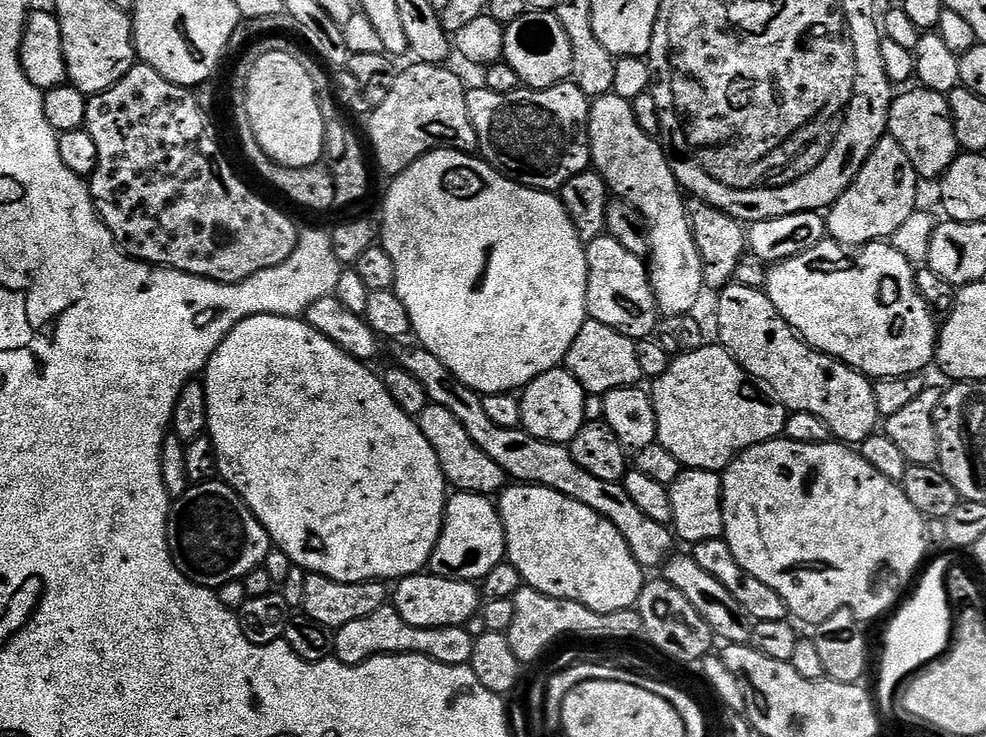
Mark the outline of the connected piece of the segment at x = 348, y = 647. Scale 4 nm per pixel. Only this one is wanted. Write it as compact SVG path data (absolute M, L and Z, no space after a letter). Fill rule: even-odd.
M385 606L382 610L374 610L366 618L358 618L355 622L346 622L346 626L335 629L330 640L330 648L335 659L343 664L361 664L371 656L425 656L434 662L442 662L446 666L468 664L472 659L474 639L463 628L458 626L442 626L441 628L423 628L410 626L410 622L402 622L398 610Z

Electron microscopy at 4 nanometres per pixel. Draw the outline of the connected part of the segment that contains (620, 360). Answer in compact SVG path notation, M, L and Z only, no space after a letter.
M585 319L582 330L578 330L578 338L574 338L568 351L566 367L584 387L585 393L593 396L603 397L605 392L631 388L639 385L642 380L638 370L636 341L618 334L618 330L610 330L610 326L602 326L602 322L597 320Z

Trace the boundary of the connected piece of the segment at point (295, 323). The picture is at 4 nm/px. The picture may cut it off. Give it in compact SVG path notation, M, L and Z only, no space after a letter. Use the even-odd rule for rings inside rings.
M263 312L238 322L234 330L230 330L230 334L226 334L224 341L216 347L202 373L208 411L206 436L216 452L219 479L240 495L254 518L258 518L260 525L268 531L273 545L283 551L297 569L305 573L317 572L338 582L395 582L403 580L405 576L423 573L440 537L444 525L444 506L450 492L450 485L438 462L438 454L434 454L430 442L426 442L415 419L395 404L387 393L383 379L379 375L375 376L368 368L371 367L367 363L355 360L353 356L348 356L341 348L334 346L334 342L322 338L322 334L311 328L307 320Z

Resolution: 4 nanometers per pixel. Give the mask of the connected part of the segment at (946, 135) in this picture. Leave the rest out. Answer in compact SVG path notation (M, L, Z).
M919 86L912 87L904 90L909 92L904 92L901 96L899 93L888 107L886 132L898 142L898 146L902 146L902 150L906 150L906 158L910 158L917 177L924 179L925 176L926 179L935 181L943 176L958 155L950 106L945 93Z

